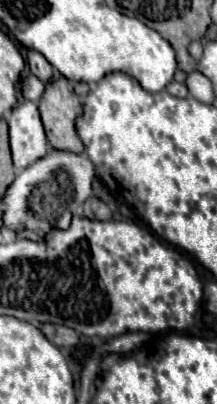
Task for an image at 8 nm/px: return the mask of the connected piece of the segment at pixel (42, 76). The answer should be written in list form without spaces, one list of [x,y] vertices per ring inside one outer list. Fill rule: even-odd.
[[[28,51],[28,65],[30,65],[30,71],[42,81],[42,83],[52,83],[54,79],[54,69],[52,65],[36,51]]]

